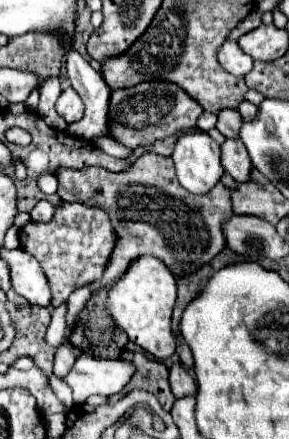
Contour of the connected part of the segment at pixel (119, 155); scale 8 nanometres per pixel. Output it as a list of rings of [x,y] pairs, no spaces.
[[[104,137],[104,139],[96,139],[93,141],[95,145],[100,145],[100,149],[104,149],[108,155],[116,157],[116,159],[126,159],[132,151],[128,147],[124,147],[122,143],[110,139],[110,137]]]

